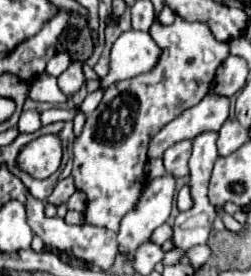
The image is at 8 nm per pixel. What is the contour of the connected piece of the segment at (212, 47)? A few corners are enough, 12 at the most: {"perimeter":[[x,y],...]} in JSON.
{"perimeter":[[153,22],[157,66],[111,84],[73,146],[85,220],[119,230],[151,136],[229,56],[201,22]]}

